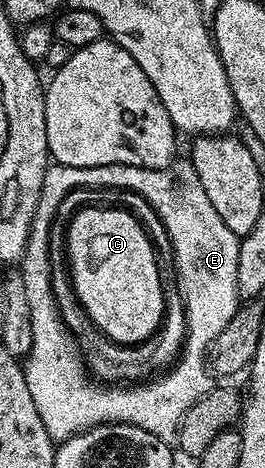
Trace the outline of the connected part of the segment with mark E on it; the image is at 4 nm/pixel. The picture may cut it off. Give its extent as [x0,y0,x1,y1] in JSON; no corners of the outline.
[21,158,241,442]

